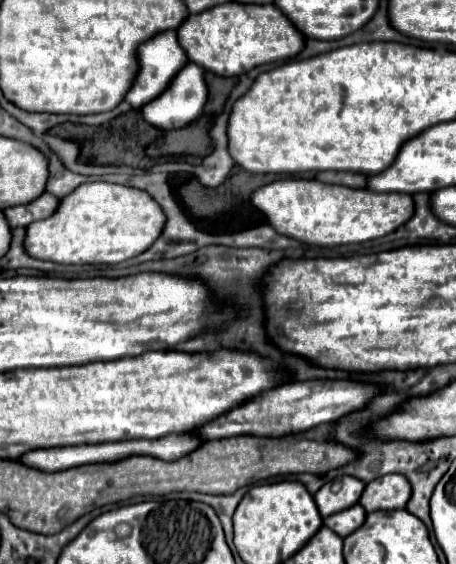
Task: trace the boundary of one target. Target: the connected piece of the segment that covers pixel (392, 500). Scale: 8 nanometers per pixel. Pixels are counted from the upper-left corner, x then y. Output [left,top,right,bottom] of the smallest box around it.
[358,474,412,514]

